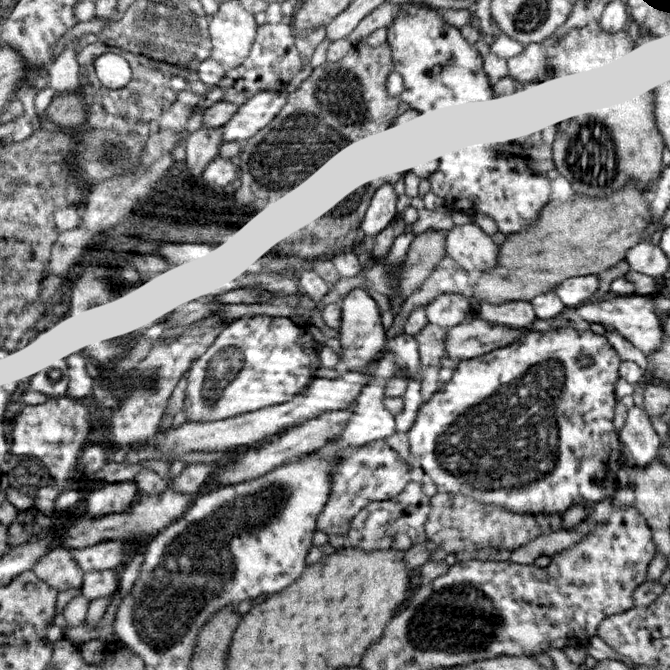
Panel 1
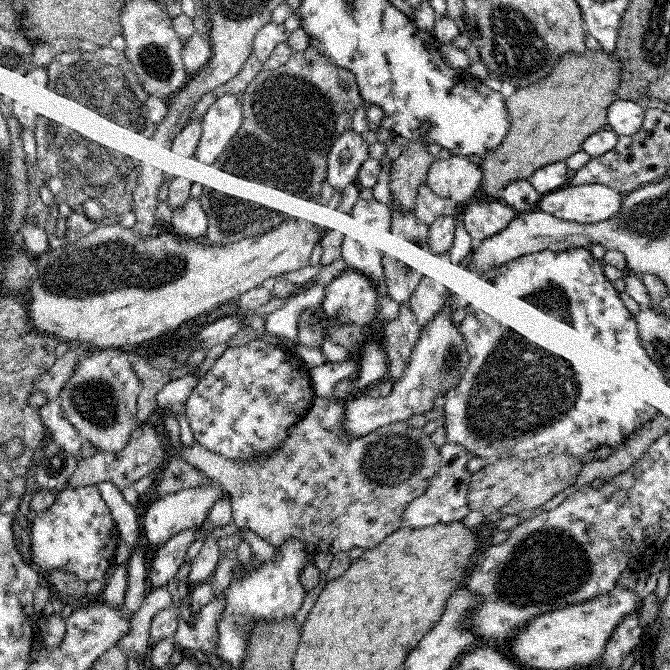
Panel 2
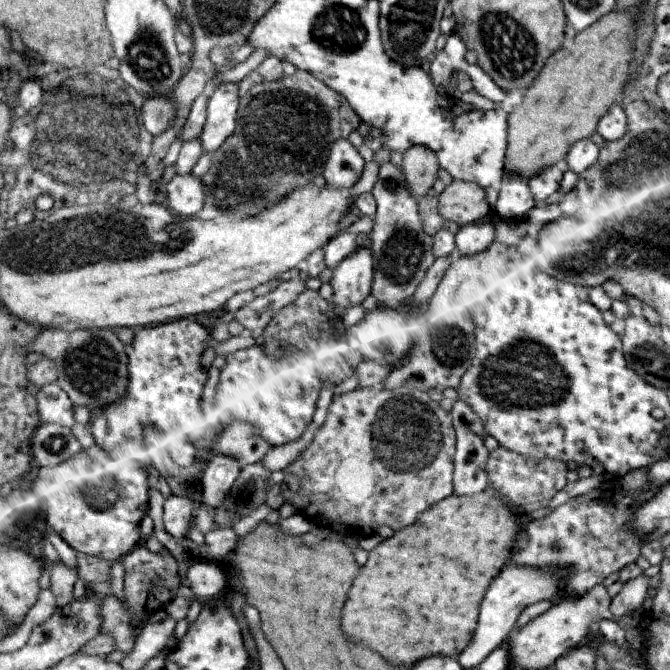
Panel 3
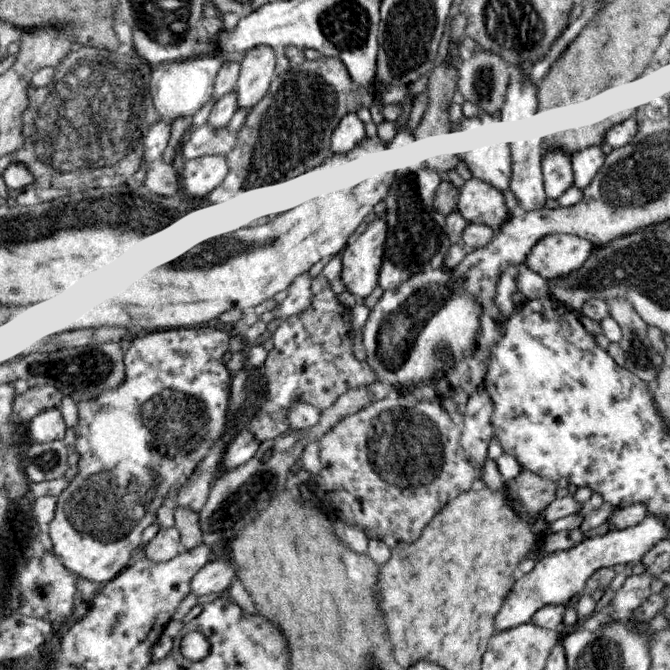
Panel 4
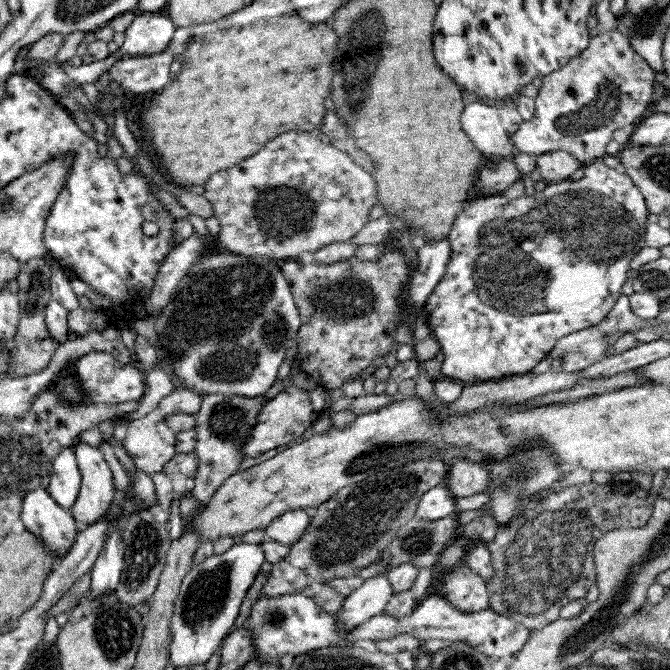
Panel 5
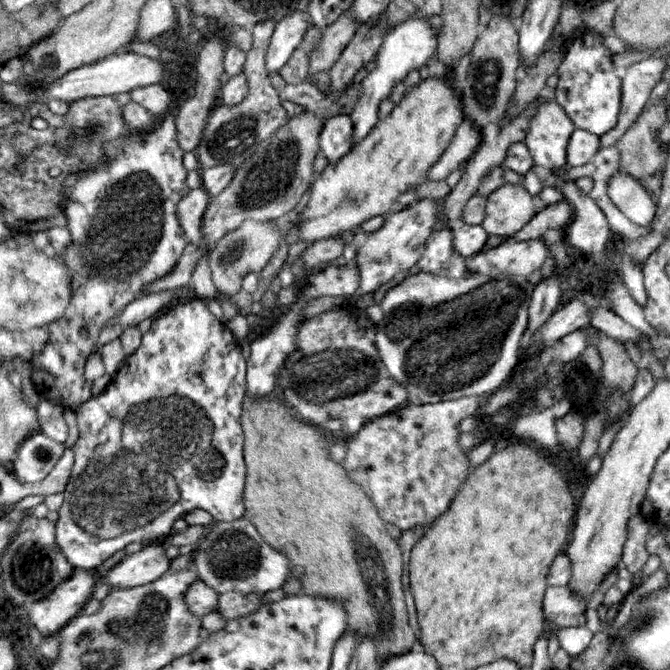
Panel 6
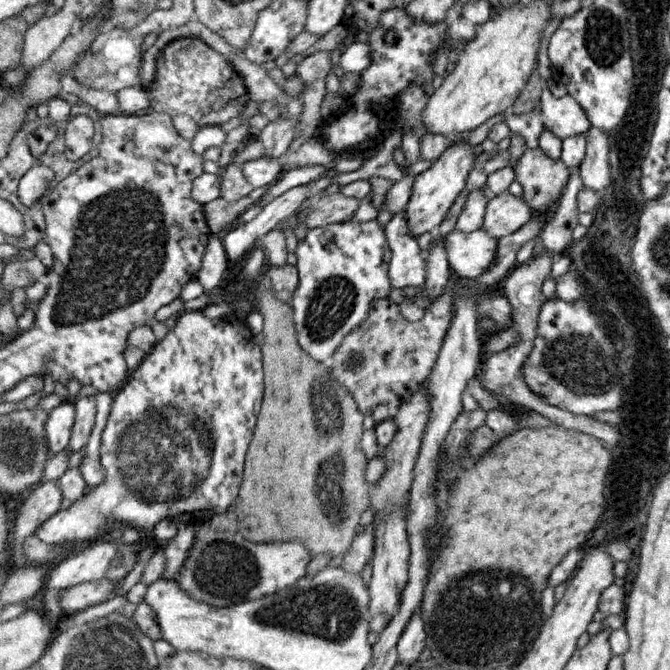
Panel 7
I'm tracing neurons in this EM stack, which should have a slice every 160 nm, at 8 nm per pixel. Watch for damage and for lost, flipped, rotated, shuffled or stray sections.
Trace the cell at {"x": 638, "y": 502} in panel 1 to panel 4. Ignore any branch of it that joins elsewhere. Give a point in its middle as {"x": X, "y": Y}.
{"x": 639, "y": 359}

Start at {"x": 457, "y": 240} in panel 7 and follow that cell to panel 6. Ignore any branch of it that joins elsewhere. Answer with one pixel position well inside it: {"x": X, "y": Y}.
{"x": 516, "y": 259}

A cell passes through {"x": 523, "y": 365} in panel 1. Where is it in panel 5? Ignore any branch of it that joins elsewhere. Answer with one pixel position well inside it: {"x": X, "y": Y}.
{"x": 94, "y": 227}

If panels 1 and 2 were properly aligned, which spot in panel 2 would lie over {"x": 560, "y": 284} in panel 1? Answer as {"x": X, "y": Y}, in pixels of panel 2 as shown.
{"x": 525, "y": 181}

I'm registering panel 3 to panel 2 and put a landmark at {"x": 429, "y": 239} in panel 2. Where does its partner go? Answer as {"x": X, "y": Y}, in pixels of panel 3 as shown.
{"x": 417, "y": 262}

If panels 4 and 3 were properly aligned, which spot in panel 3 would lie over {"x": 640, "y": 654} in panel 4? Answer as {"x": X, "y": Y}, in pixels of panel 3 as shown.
{"x": 661, "y": 646}

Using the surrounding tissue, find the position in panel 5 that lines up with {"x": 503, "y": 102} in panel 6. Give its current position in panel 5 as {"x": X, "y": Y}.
{"x": 130, "y": 540}

